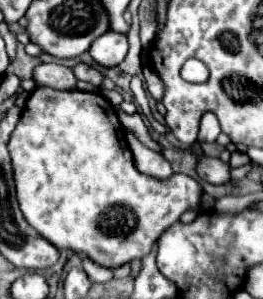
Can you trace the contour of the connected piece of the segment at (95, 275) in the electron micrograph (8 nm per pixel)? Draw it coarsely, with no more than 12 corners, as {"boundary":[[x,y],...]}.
{"boundary":[[83,257],[83,269],[91,281],[113,279],[115,269],[103,269],[89,257]]}

